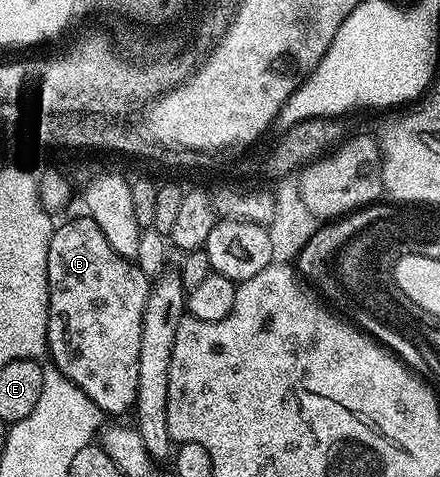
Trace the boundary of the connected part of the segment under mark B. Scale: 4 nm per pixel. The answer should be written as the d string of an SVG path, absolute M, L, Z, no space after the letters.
M81 216L74 217L63 225L61 222L55 228L52 239L48 243L48 331L46 332L48 357L49 360L54 360L51 361L53 368L61 371L72 383L76 383L76 387L80 387L80 391L84 391L84 395L88 395L88 399L92 399L92 403L96 403L96 407L100 407L103 414L129 414L133 410L136 399L136 383L140 383L140 331L144 323L144 311L152 281L144 275L144 271L140 271L140 267L131 258L121 257L119 253L112 251L112 243L104 239L104 231L96 227L96 223L90 216Z

